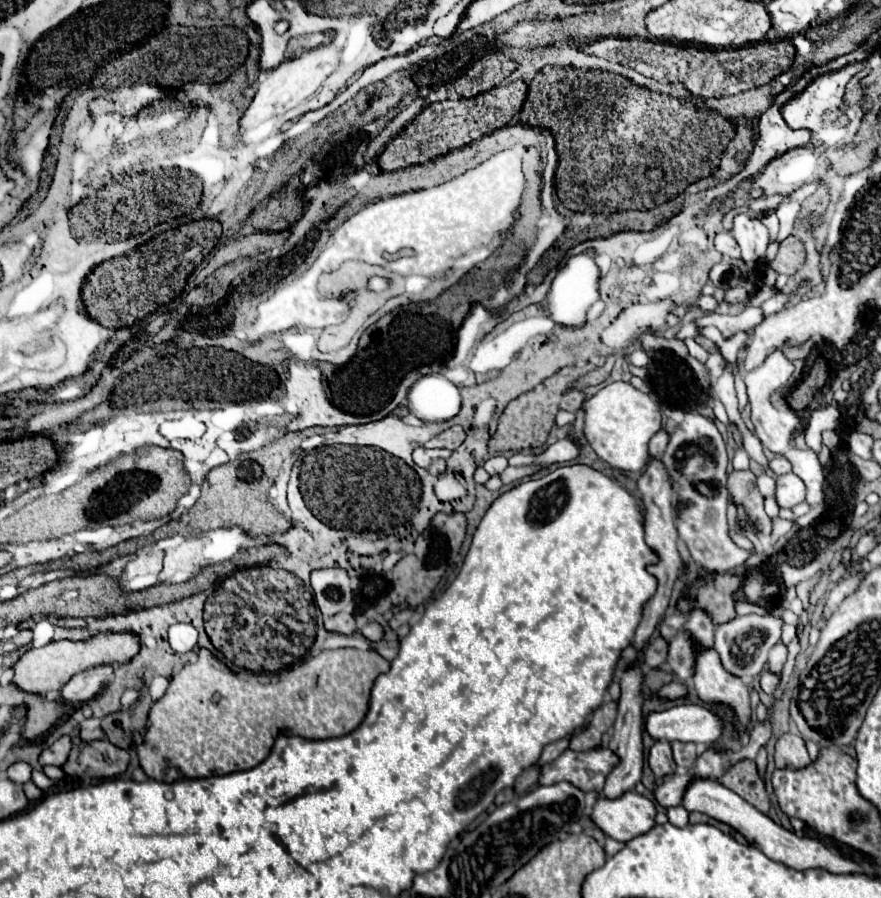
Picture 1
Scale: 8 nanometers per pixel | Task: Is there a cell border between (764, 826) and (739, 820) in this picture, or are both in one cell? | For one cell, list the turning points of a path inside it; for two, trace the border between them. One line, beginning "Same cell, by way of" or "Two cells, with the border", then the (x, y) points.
Same cell, by way of (751, 823)

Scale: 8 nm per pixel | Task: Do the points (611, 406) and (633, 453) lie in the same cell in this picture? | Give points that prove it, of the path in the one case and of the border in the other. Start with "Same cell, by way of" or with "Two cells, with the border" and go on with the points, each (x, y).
Same cell, by way of (624, 424)

